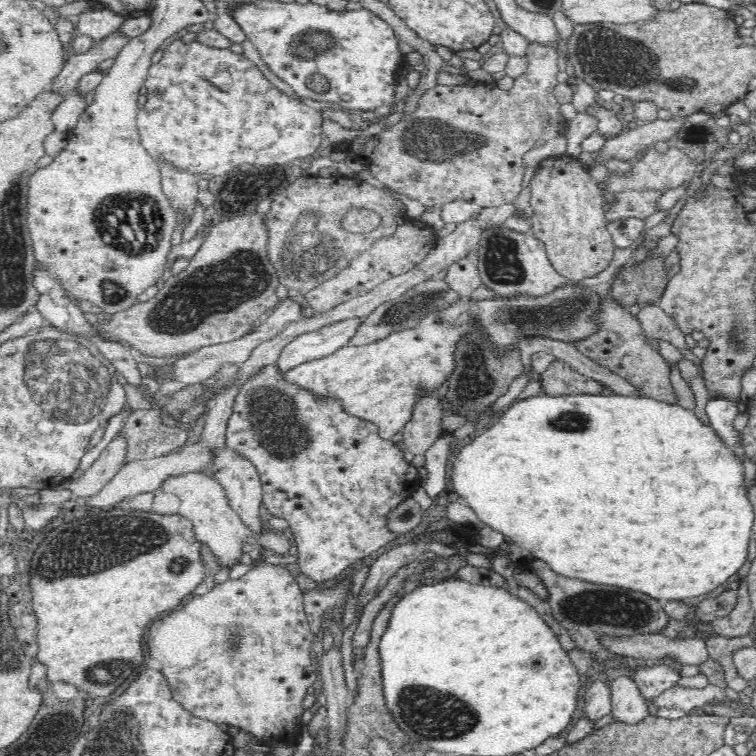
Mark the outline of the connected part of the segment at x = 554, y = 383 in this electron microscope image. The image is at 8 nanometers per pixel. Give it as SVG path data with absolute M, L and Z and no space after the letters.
M561 359L552 361L540 380L546 393L605 393L612 392L608 386L600 384L596 378L580 374L568 362Z

